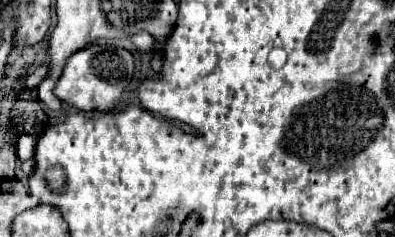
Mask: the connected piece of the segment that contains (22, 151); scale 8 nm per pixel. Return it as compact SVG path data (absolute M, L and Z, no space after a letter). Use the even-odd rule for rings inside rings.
M21 134L19 136L19 142L17 142L17 154L19 154L19 160L31 160L33 156L33 150L35 150L35 138L33 136L27 136L27 134Z

